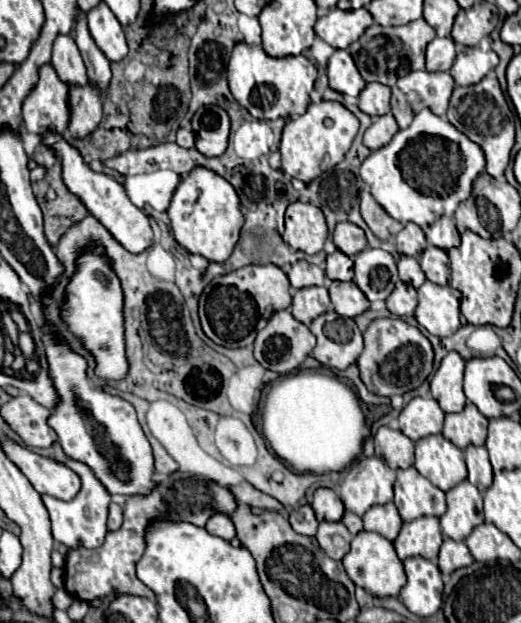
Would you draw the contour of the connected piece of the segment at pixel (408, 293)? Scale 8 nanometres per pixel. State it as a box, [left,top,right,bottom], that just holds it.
[387,282,417,316]

